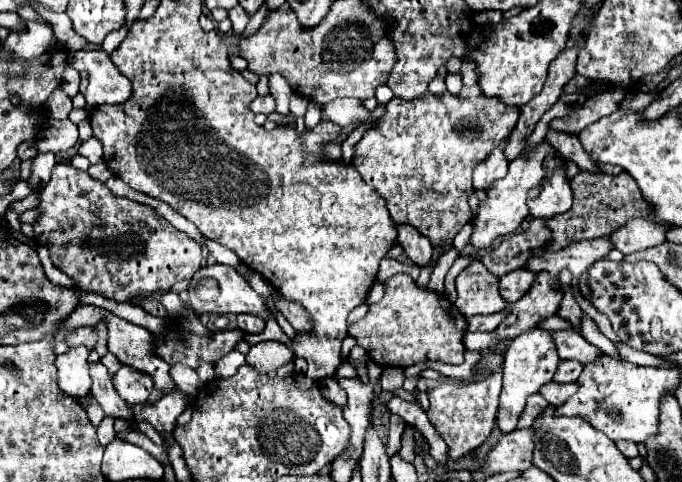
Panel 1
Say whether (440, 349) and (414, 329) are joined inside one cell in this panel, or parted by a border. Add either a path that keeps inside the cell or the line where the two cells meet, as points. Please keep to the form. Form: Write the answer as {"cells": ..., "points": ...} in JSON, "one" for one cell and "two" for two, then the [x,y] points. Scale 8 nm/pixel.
{"cells":"one","points":[[426,339]]}

